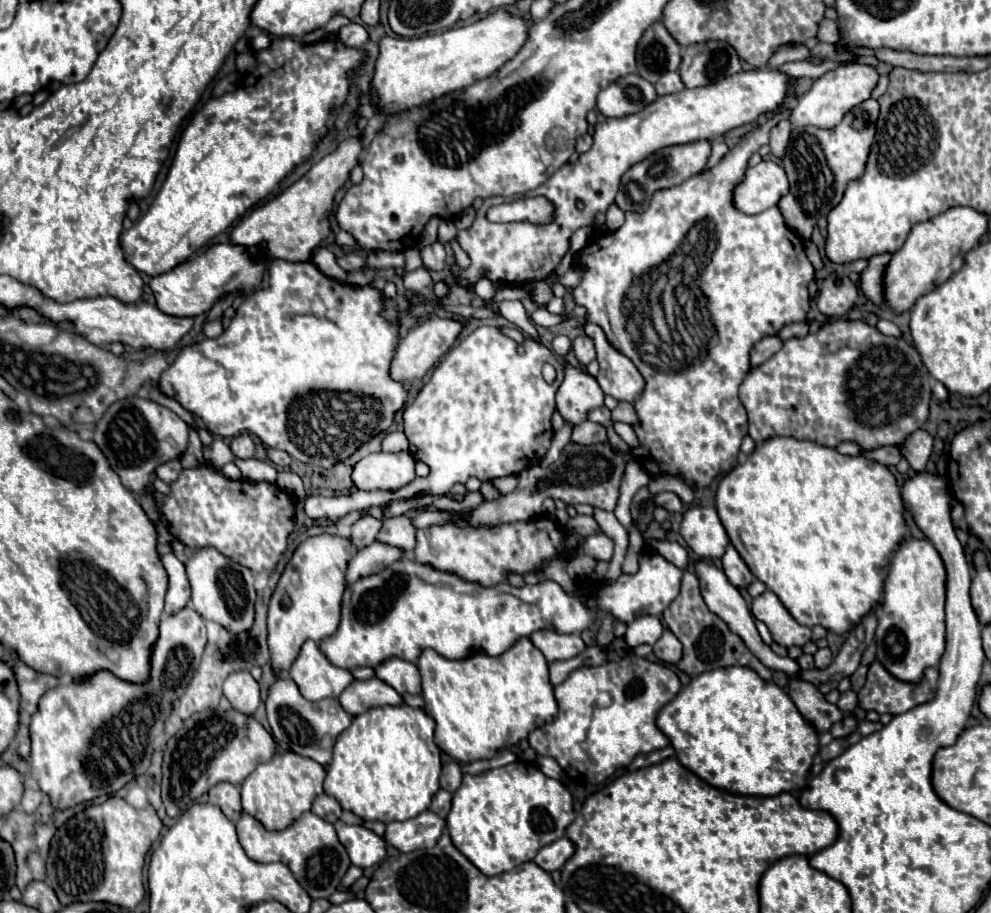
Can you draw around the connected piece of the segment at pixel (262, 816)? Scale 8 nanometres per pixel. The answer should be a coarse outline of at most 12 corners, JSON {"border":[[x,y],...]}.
{"border":[[278,752],[242,782],[242,808],[284,830],[312,808],[326,772]]}

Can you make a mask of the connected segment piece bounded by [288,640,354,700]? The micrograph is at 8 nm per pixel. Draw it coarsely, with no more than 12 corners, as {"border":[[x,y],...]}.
{"border":[[314,640],[288,674],[308,700],[338,698],[354,682]]}

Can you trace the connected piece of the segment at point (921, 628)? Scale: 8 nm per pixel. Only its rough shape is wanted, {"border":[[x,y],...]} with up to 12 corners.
{"border":[[928,540],[892,556],[876,660],[920,682],[946,646],[946,568]]}

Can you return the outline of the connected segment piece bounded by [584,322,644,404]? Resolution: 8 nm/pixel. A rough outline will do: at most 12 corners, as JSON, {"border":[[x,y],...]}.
{"border":[[586,322],[594,340],[602,392],[636,402],[644,378],[630,358],[608,344],[600,326]]}

